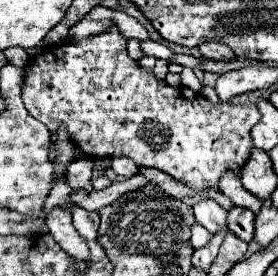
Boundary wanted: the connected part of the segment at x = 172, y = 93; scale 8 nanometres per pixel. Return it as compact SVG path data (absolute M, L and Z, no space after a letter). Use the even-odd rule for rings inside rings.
M112 24L106 32L84 40L44 46L24 66L26 110L46 124L50 134L66 126L68 140L92 160L126 156L140 168L160 168L196 190L218 188L218 178L228 168L240 172L254 148L250 128L260 120L254 104L212 104L186 86L174 88L132 60L126 44L128 38Z

